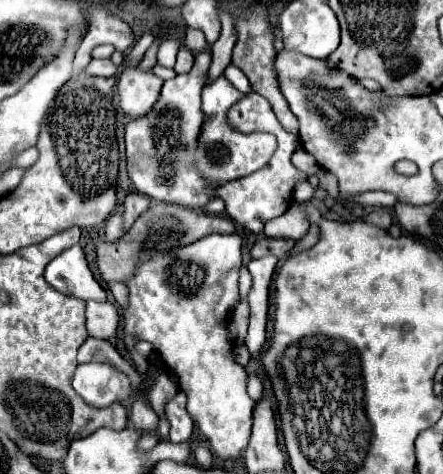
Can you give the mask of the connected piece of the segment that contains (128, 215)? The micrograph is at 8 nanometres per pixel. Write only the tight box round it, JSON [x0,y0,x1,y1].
[123,194,149,230]

